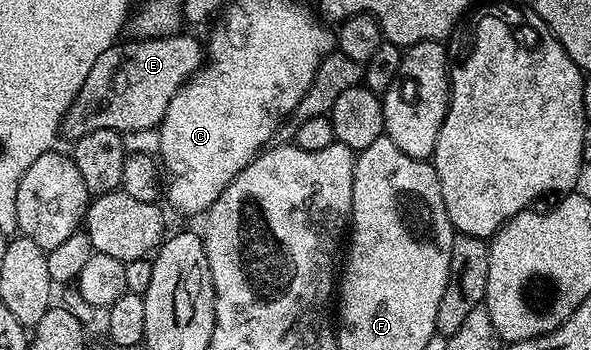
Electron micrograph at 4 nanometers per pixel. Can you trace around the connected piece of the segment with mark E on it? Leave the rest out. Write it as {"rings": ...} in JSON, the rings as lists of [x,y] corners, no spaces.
{"rings":[[[187,33],[168,35],[165,39],[139,38],[139,43],[119,41],[100,53],[96,65],[88,73],[80,93],[66,114],[64,135],[73,141],[92,133],[96,129],[112,129],[119,133],[146,133],[149,127],[157,128],[166,116],[170,102],[186,83],[190,82],[196,71],[204,63],[204,47]]]}

